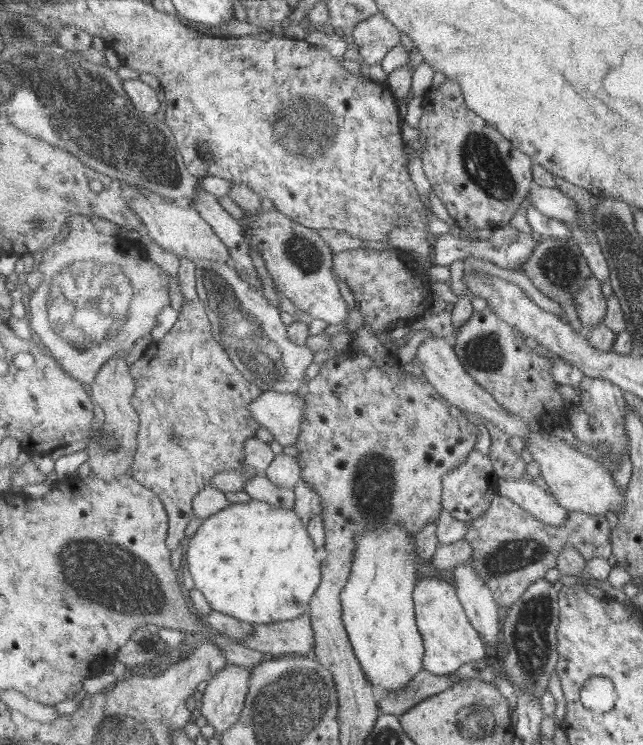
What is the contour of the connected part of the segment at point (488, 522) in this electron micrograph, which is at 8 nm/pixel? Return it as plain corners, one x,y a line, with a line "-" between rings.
496,494
488,512
477,521
469,522
468,527
464,539
475,548
469,563
494,592
495,600
504,611
521,600
531,584
545,578
545,574
557,566
557,556
567,545
573,545
587,561
607,559
613,551
612,528
607,516
571,511
568,524
555,527
538,520
514,500
501,494

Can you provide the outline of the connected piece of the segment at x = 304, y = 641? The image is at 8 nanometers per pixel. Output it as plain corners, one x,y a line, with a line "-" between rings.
306,612
298,619
289,621
279,621
271,624
251,624
255,630
251,636
239,639
245,646
265,653
268,656
290,657
292,655
313,655
316,638
310,612

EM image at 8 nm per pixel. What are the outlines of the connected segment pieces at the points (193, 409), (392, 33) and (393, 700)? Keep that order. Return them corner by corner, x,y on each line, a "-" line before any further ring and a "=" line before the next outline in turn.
185,257
179,261
177,278
183,303
177,321
163,338
152,342
131,366
131,375
136,381
132,404
140,417
138,450
131,464
131,477
141,486
156,491
161,498
169,518
167,545
171,551
181,546
187,526
197,518
193,509
195,496
217,474
239,469
246,462
245,442
255,438
257,428
261,426
251,416
249,405
263,395
263,390
236,368
227,349
215,338
214,325
198,293
198,263
=
381,12
364,20
351,30
354,42
359,45
361,61
379,66
383,58
401,42
401,30
=
424,668
403,690
378,691
380,711
382,714
401,716
426,698
453,688
458,681

